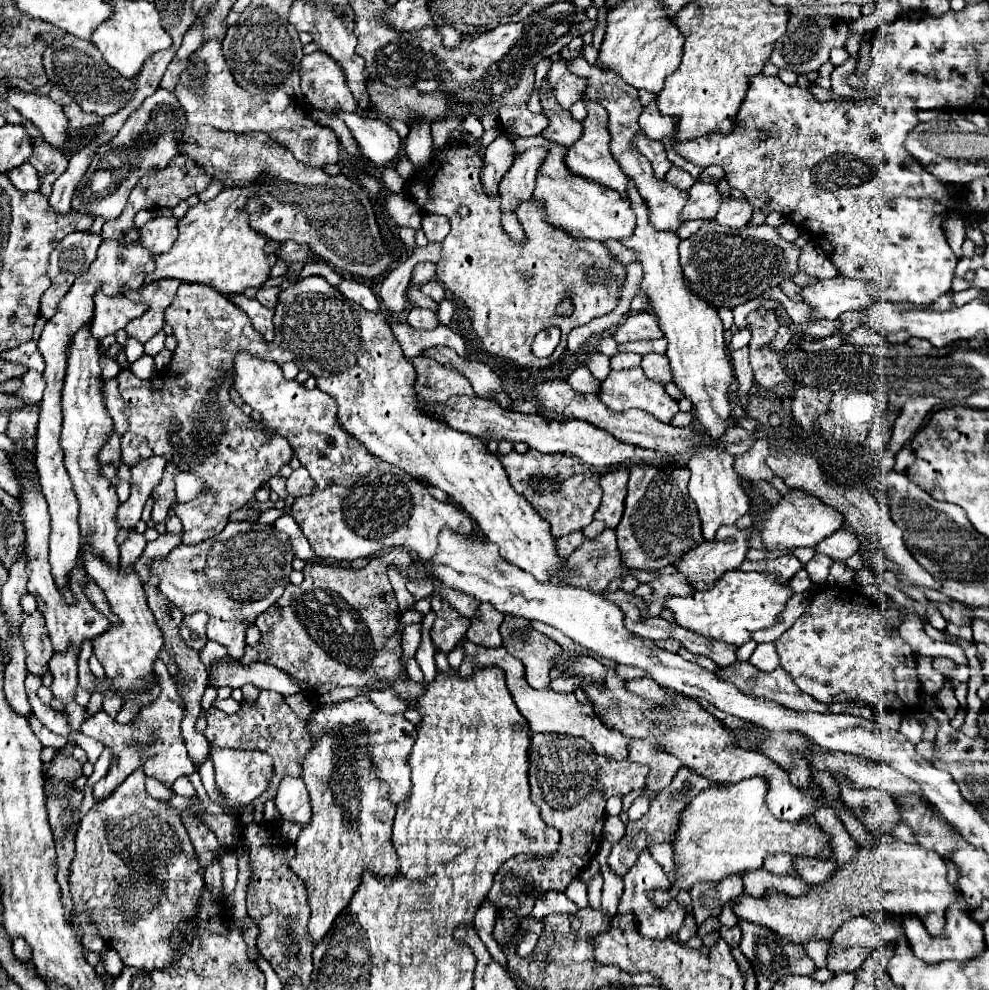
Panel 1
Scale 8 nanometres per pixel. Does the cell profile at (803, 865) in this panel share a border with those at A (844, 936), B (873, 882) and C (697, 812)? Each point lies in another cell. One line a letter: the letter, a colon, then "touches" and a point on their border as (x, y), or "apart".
A: apart
B: touches (826, 879)
C: touches (806, 856)

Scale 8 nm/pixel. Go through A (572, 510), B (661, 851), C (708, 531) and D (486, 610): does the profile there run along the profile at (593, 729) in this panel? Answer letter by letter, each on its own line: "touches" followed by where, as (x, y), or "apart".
A: apart
B: apart
C: apart
D: touches (481, 645)

